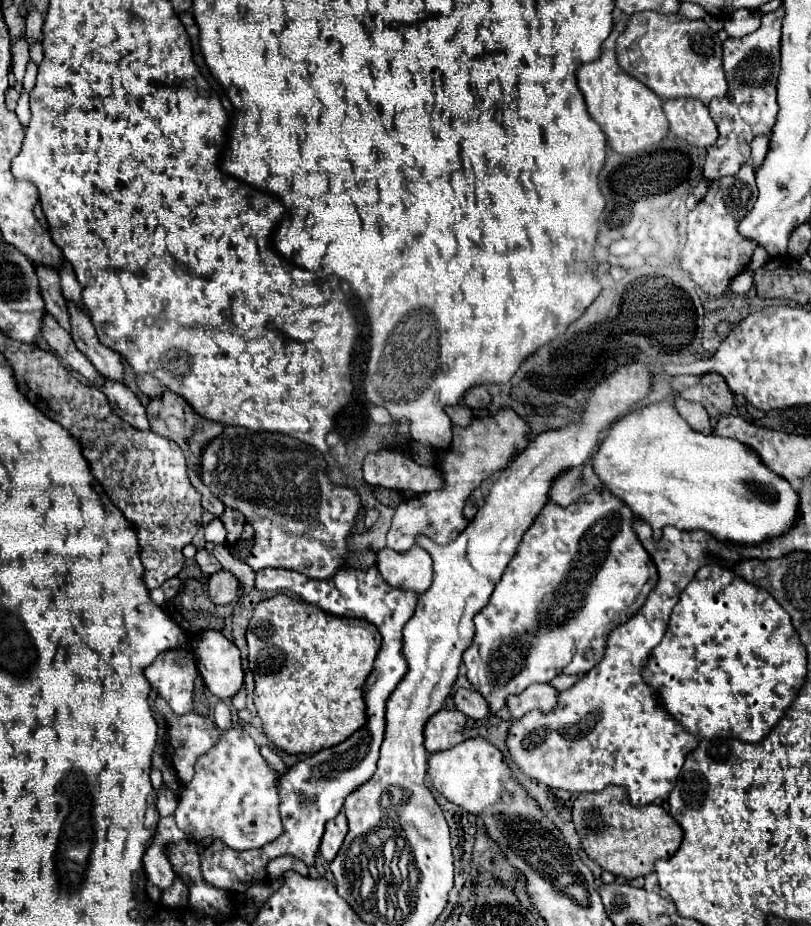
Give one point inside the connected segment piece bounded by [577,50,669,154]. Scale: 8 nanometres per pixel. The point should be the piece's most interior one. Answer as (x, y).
(631, 115)

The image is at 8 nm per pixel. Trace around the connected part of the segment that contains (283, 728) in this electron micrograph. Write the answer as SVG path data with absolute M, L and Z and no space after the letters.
M277 594L257 604L247 644L249 668L255 674L253 702L275 748L313 754L341 744L365 726L363 684L381 650L381 634L371 622L339 618L301 598Z

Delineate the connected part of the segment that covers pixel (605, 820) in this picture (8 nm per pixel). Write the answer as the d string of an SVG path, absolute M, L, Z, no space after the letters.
M607 786L601 792L579 794L573 802L573 824L587 856L603 870L629 880L653 872L655 860L671 858L683 842L681 826L665 808L657 804L633 806L623 786Z

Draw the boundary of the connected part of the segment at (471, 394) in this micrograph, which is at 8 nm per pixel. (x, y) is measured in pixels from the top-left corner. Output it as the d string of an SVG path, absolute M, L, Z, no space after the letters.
M477 386L477 388L471 388L467 394L465 394L465 404L473 410L485 410L489 408L491 404L491 394L487 392L485 386Z

